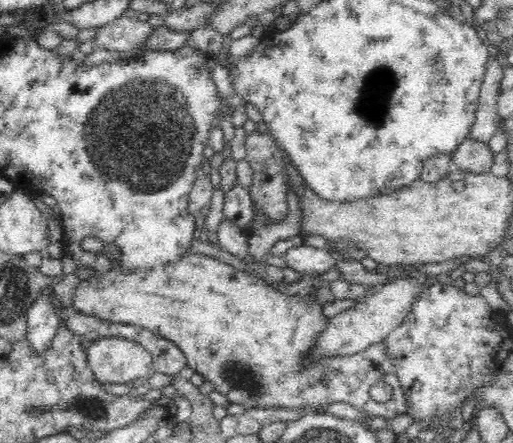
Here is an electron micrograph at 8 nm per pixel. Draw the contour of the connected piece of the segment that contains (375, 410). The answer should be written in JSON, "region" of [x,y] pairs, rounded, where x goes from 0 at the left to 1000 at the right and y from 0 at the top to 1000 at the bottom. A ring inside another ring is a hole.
{"region":[[[384,567],[382,573],[374,569],[366,571],[339,598],[324,598],[324,603],[312,603],[308,607],[273,607],[273,612],[246,621],[236,614],[234,600],[228,600],[218,605],[214,614],[203,616],[203,623],[195,632],[179,632],[175,628],[164,630],[158,652],[152,652],[144,693],[148,704],[158,704],[164,711],[181,713],[226,731],[271,736],[273,740],[296,747],[316,763],[337,770],[359,797],[366,817],[366,828],[378,833],[378,840],[386,842],[386,847],[396,847],[398,860],[402,860],[402,865],[413,865],[417,878],[442,896],[446,910],[476,914],[481,923],[554,921],[577,923],[581,930],[612,928],[610,932],[616,935],[624,923],[635,923],[635,919],[643,919],[643,914],[651,914],[651,910],[674,910],[674,914],[682,914],[682,919],[690,919],[690,923],[698,928],[713,926],[717,937],[721,937],[717,946],[725,946],[725,941],[745,941],[745,946],[758,948],[768,946],[768,941],[780,941],[780,937],[795,937],[795,932],[801,932],[801,916],[795,914],[791,880],[786,878],[776,844],[774,815],[778,810],[762,799],[754,770],[747,767],[733,772],[713,783],[713,788],[704,790],[702,797],[680,799],[678,804],[661,799],[618,799],[622,781],[616,779],[616,767],[630,754],[635,754],[645,734],[645,720],[632,707],[628,682],[612,668],[596,670],[593,664],[558,666],[558,661],[546,661],[542,652],[534,652],[532,643],[524,643],[524,637],[519,632],[503,623],[485,621],[481,612],[460,607],[448,596],[429,591],[411,578],[388,573]],[[737,860],[749,860],[762,869],[766,892],[760,903],[741,910],[721,894],[721,874]]]}

